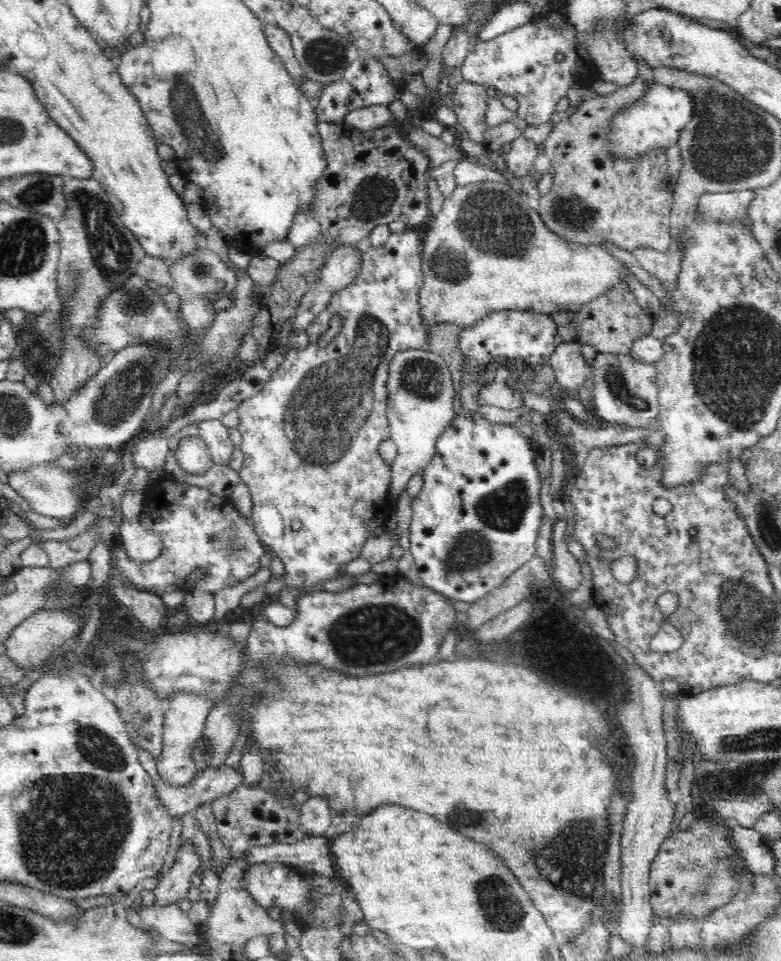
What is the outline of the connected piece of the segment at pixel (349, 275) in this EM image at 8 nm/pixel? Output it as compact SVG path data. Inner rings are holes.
M340 246L338 250L334 250L325 265L320 271L320 276L315 280L310 280L307 291L302 296L299 306L295 311L292 331L290 337L297 332L305 331L311 324L314 318L330 304L330 298L334 293L338 293L342 288L352 284L356 280L356 276L362 272L362 252L357 246Z

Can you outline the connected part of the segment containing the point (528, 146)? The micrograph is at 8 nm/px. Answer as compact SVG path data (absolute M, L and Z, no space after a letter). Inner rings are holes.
M519 137L507 146L505 153L507 166L511 173L516 178L524 178L531 175L534 161L540 154L540 150L532 140Z

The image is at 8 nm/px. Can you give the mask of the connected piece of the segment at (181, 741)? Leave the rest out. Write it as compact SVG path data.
M178 692L165 699L165 718L163 723L163 747L160 756L156 759L158 775L170 785L189 785L196 776L196 765L192 759L194 742L202 736L205 730L207 717L210 715L214 702L205 698L203 694Z

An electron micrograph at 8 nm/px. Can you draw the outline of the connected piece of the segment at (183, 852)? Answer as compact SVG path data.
M184 842L177 852L174 865L163 875L152 891L155 896L152 904L166 906L186 898L190 890L190 880L201 864L202 861L194 846Z

